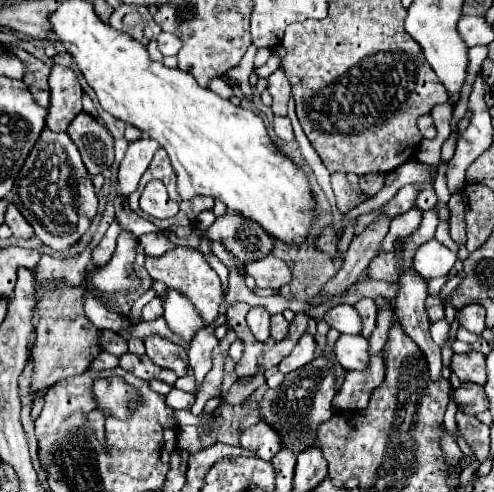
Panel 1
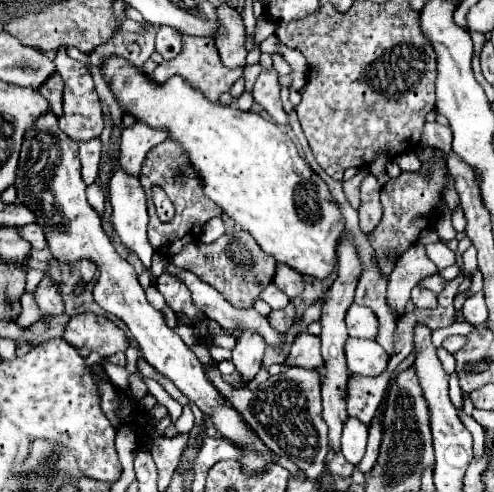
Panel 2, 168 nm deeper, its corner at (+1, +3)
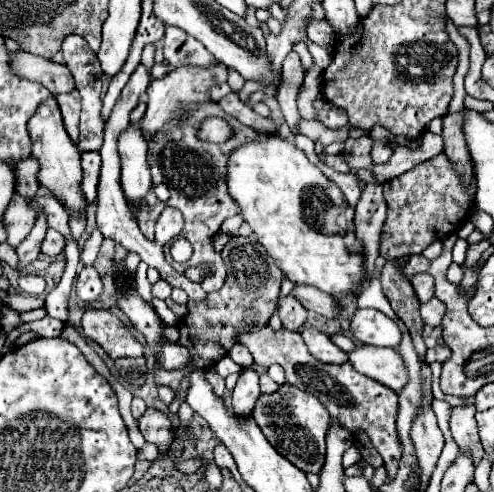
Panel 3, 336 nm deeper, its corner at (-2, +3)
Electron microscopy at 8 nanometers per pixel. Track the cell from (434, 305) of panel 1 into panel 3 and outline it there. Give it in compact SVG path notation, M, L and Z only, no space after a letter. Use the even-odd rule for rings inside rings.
M415 274L411 278L411 284L421 302L429 302L433 298L433 276L431 274Z

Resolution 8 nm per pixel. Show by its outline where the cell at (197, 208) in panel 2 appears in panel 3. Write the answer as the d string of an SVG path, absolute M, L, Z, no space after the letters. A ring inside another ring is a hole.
M205 102L205 104L199 104L199 106L191 106L189 116L179 116L179 118L173 118L169 120L165 126L173 126L171 134L169 136L163 136L163 138L153 138L149 142L149 154L147 154L147 162L149 162L149 168L151 168L151 180L153 184L167 184L169 192L171 192L171 198L167 202L159 202L157 196L153 192L149 192L143 200L147 204L147 208L143 208L143 212L137 214L137 222L139 222L139 228L141 232L145 234L145 238L149 240L155 240L155 222L157 218L161 216L163 208L165 206L171 206L171 208L177 208L181 214L183 214L183 230L177 238L185 238L193 244L193 256L189 262L185 264L177 264L173 262L171 254L169 254L169 242L163 246L163 254L167 258L167 262L177 270L177 272L185 272L189 266L197 266L197 264L211 264L213 268L213 274L207 276L201 286L205 292L215 292L223 286L223 282L226 279L226 266L221 260L221 254L213 248L213 238L215 234L219 232L223 220L227 220L229 216L235 216L235 214L241 214L241 208L239 204L229 196L227 192L227 160L229 160L229 154L237 148L241 148L243 144L251 142L251 140L257 140L259 134L247 126L243 126L237 118L233 118L231 114L227 112L221 112L221 106L217 102ZM205 116L221 116L225 118L233 128L235 128L235 138L231 142L225 142L225 144L211 144L211 142L201 142L197 138L197 130L199 130L199 124L203 122Z

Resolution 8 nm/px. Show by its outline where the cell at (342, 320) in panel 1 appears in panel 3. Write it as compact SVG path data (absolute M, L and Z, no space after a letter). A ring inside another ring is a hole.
M357 310L351 320L351 334L361 344L397 348L401 342L399 326L377 310Z

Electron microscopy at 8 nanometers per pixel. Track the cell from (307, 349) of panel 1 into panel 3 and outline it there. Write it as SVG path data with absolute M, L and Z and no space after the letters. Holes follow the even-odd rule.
M303 328L301 330L301 336L303 336L309 352L317 360L323 360L327 364L343 364L343 362L349 360L347 352L343 352L341 348L337 348L333 344L333 340L325 332L321 332L317 328Z

